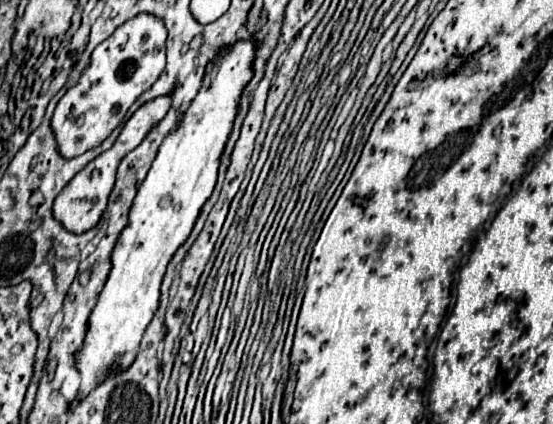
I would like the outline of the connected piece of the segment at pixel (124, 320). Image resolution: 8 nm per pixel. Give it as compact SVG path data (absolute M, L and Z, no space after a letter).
M238 41L230 51L218 55L210 63L204 75L204 85L186 109L180 125L162 141L130 209L130 223L120 233L112 251L108 281L90 315L84 347L76 355L76 367L82 373L82 387L74 405L106 377L110 365L128 367L134 361L142 333L158 309L160 283L166 265L190 235L202 205L216 185L218 159L232 129L242 87L252 77L252 59L254 41Z

